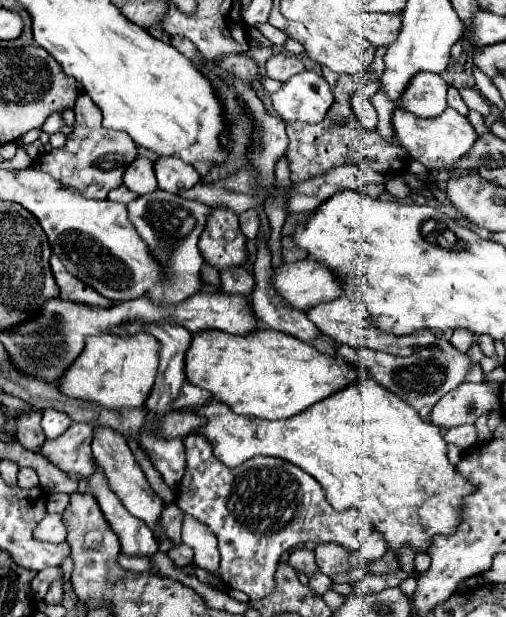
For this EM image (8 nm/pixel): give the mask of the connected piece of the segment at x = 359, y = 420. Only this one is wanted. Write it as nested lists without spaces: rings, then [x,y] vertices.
[[[370,376],[348,384],[348,388],[340,388],[332,396],[286,420],[240,416],[234,414],[226,404],[216,400],[194,408],[184,408],[184,412],[194,412],[206,418],[206,424],[198,426],[194,434],[204,436],[214,446],[214,456],[222,464],[232,468],[254,456],[276,456],[300,466],[322,484],[328,502],[336,510],[346,510],[354,506],[364,516],[368,516],[374,528],[384,534],[388,548],[396,554],[402,544],[410,544],[414,552],[426,552],[432,536],[452,534],[460,524],[458,514],[462,498],[472,492],[470,484],[458,472],[454,472],[454,466],[446,458],[446,440],[442,436],[442,430],[422,420],[412,406],[408,406],[404,400],[380,386]]]

